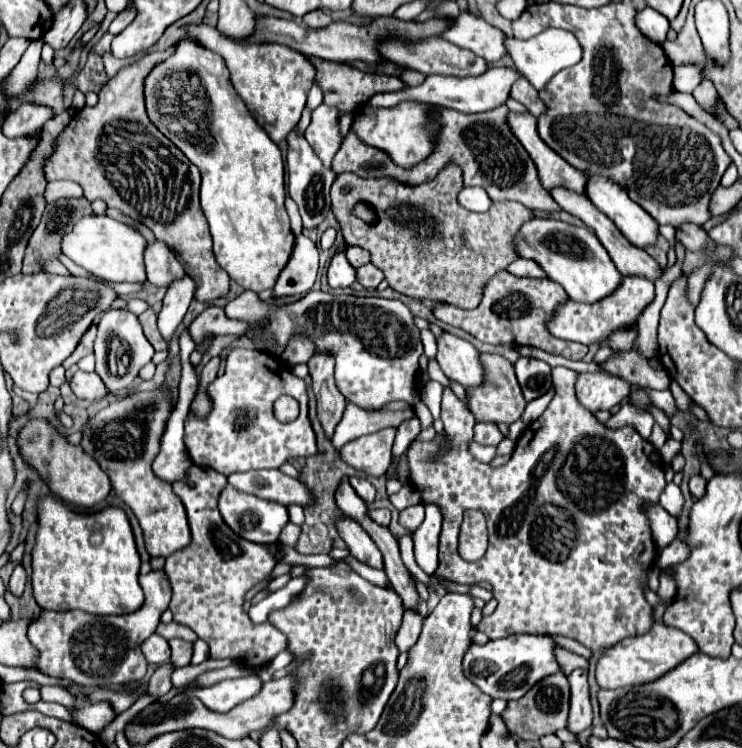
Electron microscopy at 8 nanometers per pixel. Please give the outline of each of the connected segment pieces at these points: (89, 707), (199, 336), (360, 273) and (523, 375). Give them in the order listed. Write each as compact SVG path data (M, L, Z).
M87 694L75 696L77 710L73 712L73 718L79 722L79 726L85 726L91 732L95 732L95 730L101 730L101 728L105 728L107 724L113 722L115 714L113 714L113 710L107 702L89 704L85 698L87 698Z
M209 306L191 322L189 330L191 330L191 336L193 336L195 342L203 342L203 338L207 334L235 334L235 336L241 336L247 330L256 326L264 326L267 323L267 320L260 321L258 324L241 320L229 320L221 306Z
M363 264L357 268L357 282L365 288L377 288L383 278L385 278L383 272L373 264Z
M521 356L515 362L515 374L527 402L543 396L551 388L551 366L543 360Z

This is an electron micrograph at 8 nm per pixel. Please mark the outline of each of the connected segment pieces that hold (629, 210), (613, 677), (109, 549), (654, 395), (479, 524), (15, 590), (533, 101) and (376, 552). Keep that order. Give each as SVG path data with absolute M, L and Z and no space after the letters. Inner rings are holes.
M587 178L585 192L587 198L615 222L629 242L639 248L655 244L657 222L637 206L621 186L609 182L609 178Z
M655 622L649 632L633 638L625 638L625 642L611 646L609 650L603 650L603 654L597 660L595 678L601 688L621 688L621 686L635 686L653 682L683 660L687 660L691 654L695 654L699 648L693 642L691 636L685 632L665 626L663 622Z
M53 496L37 500L37 534L31 550L33 596L47 610L85 610L91 614L129 614L143 606L137 582L139 554L127 514L107 506L99 512L75 512Z
M643 388L651 398L652 403L661 408L669 419L677 412L675 400L669 389L658 391L649 388Z
M465 512L463 530L459 534L459 556L463 560L479 560L487 550L487 528L481 512Z
M17 566L11 574L11 580L9 580L9 592L17 598L21 598L23 594L23 588L25 588L25 582L27 582L27 574L23 570L23 566Z
M519 78L513 84L513 98L517 102L521 102L531 114L535 114L535 116L545 114L545 108L547 108L545 102L539 98L539 92L525 78Z
M351 518L339 520L337 522L337 530L341 534L341 538L345 540L351 556L371 568L383 570L383 556L381 550L377 548L377 544L371 540L371 536Z

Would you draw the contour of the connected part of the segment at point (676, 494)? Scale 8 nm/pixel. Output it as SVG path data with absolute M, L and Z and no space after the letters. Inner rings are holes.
M669 482L667 488L665 488L665 492L661 494L659 504L661 504L673 518L677 518L677 516L681 514L681 510L683 510L683 504L685 504L685 498L683 498L679 486L675 486L673 482Z

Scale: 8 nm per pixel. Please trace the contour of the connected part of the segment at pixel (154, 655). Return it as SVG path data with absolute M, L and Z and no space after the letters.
M153 634L149 636L143 644L141 644L141 650L147 658L149 664L165 664L169 662L171 658L171 650L169 650L169 644L165 638L161 638L159 634Z

